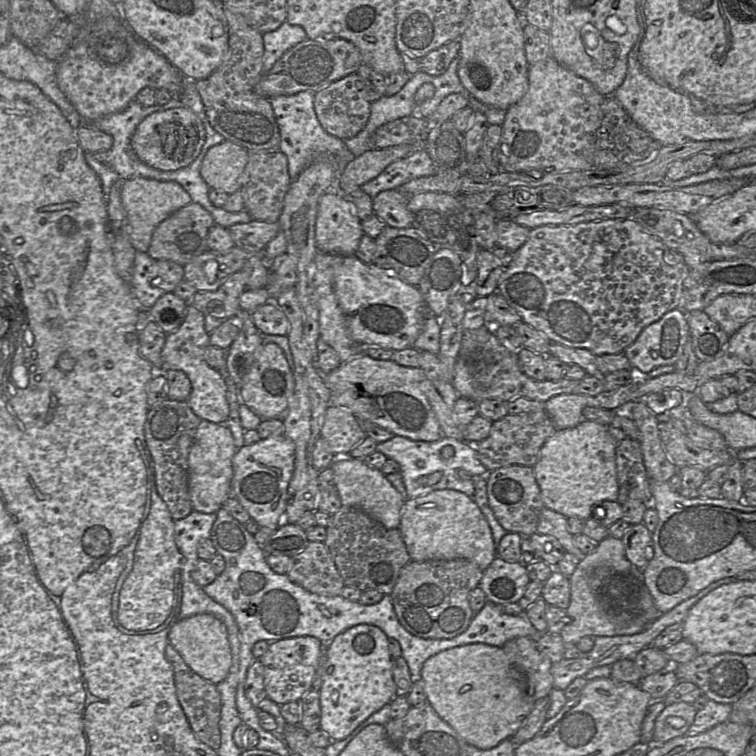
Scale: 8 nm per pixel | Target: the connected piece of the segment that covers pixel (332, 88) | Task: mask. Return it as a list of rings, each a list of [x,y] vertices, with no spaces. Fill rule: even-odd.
[[[358,73],[335,80],[314,94],[314,109],[324,130],[342,140],[356,136],[366,125],[371,103],[365,98],[365,90]]]

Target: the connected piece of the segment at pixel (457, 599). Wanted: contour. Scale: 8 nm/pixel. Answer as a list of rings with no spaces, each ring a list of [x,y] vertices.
[[[466,559],[410,561],[402,568],[391,593],[398,621],[410,634],[424,639],[453,639],[464,633],[475,615],[470,607],[470,594],[479,586],[483,572],[476,563]]]

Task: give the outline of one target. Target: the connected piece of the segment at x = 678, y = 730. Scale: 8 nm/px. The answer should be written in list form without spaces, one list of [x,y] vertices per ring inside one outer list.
[[[685,702],[666,706],[655,721],[652,745],[662,745],[673,738],[685,736],[696,713],[693,704]]]

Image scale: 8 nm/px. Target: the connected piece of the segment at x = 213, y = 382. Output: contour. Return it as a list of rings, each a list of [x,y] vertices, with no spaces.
[[[188,304],[182,324],[166,336],[161,352],[160,371],[180,370],[184,372],[191,383],[191,393],[186,402],[195,415],[212,423],[225,424],[230,412],[226,397],[227,386],[219,371],[210,367],[205,360],[205,350],[208,345],[209,334],[204,328],[204,315],[193,305]]]

